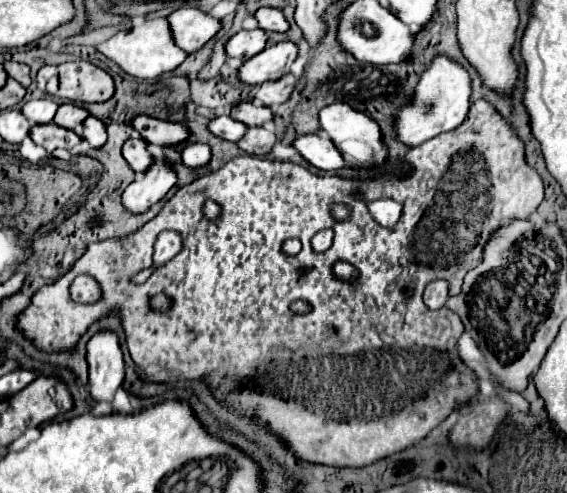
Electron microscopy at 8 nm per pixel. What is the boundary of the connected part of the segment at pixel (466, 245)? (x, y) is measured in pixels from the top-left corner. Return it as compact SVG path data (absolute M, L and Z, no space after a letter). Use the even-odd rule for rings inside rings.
M482 98L476 100L476 102L472 102L470 114L466 116L466 122L462 122L462 126L458 126L458 130L450 130L450 134L440 134L438 138L432 138L430 142L408 150L408 154L404 156L404 160L400 164L400 170L396 170L394 174L382 172L382 174L376 174L374 178L366 178L366 180L344 180L344 178L338 178L338 176L318 178L318 176L310 174L308 170L304 170L302 166L292 164L292 162L268 160L268 158L258 158L258 156L240 156L240 158L230 160L220 170L210 172L208 176L198 178L196 182L180 188L176 192L176 196L172 200L168 200L168 204L162 208L162 212L156 218L152 218L148 224L144 224L140 230L136 230L136 232L132 232L128 236L122 236L122 238L108 238L108 240L100 240L96 244L90 244L86 248L86 252L76 260L76 264L62 278L58 278L54 284L42 286L40 290L34 292L34 296L30 298L30 304L26 306L26 310L22 310L16 316L16 330L22 332L24 338L30 340L42 352L70 352L70 350L76 348L76 344L82 338L82 334L86 334L86 330L94 322L98 322L106 314L118 310L120 322L122 322L122 330L124 330L124 336L126 336L126 344L128 344L128 350L132 354L132 360L136 364L136 372L138 372L140 380L144 380L144 382L206 380L210 384L210 388L212 388L212 396L218 402L228 404L228 406L234 406L234 410L238 414L254 416L262 426L268 426L268 430L272 434L276 434L280 440L286 442L288 450L296 458L300 458L304 462L326 464L326 466L366 466L366 464L372 464L372 462L376 462L380 458L392 456L392 454L408 448L416 440L422 440L432 428L436 428L438 424L442 424L454 410L460 410L470 398L474 398L478 394L478 378L476 378L476 374L466 374L464 362L460 360L458 350L456 350L456 342L458 342L458 338L464 332L460 318L456 314L452 314L452 310L448 310L448 308L430 310L422 302L422 292L424 292L426 284L430 284L432 280L446 280L448 282L450 296L458 294L458 290L462 288L462 278L466 276L466 272L470 268L478 266L478 262L482 260L482 246L488 242L490 234L494 230L498 230L498 226L504 226L506 222L510 222L510 218L528 218L540 206L542 198L544 198L544 184L542 184L540 174L532 166L528 166L528 162L524 158L524 142L520 140L520 136L516 134L516 130L512 128L512 124L508 120L504 120L500 116L500 112L488 100L482 100ZM406 166L408 166L408 170L404 172L404 178L402 178L402 170ZM356 190L362 192L366 200L392 198L398 204L402 204L402 216L400 216L398 224L394 228L380 226L370 216L370 212L368 212L368 208L366 208L364 202L350 198L350 194L356 192ZM206 198L208 200L214 200L222 208L222 212L220 212L220 216L216 220L206 220L206 216L202 212L202 206L204 206L204 200ZM332 204L346 204L346 206L350 206L350 210L352 210L350 216L346 220L336 220L336 218L334 220L332 218L328 220L328 216L332 216ZM322 228L332 228L334 230L334 242L332 242L332 246L326 252L316 254L310 248L310 238L318 230L322 230ZM162 230L176 230L182 236L182 250L172 260L168 260L166 264L158 266L144 284L132 284L130 282L130 276L134 276L142 268L152 268L154 266L154 262L152 262L152 254L154 254L152 248L154 248L156 236ZM286 238L298 238L302 242L302 252L296 254L296 256L282 254L280 252L280 244ZM338 260L344 260L344 262L352 264L356 268L356 272L358 272L358 278L352 280L352 282L338 280L334 276L334 272L332 272L334 262L338 262ZM404 272L408 272L410 278L400 278ZM78 274L90 274L90 276L94 276L100 282L100 286L104 290L104 302L100 306L94 306L94 304L84 306L84 304L76 304L76 302L70 300L68 288L70 288L72 280ZM406 288L412 290L412 298L406 298L404 296L404 290ZM160 292L168 294L174 300L174 306L170 308L168 314L150 312L148 300L150 300L150 296L160 294ZM298 298L308 300L314 310L310 314L306 314L306 316L292 314L290 312L290 302L294 302ZM120 302L124 302L126 306L120 308Z

